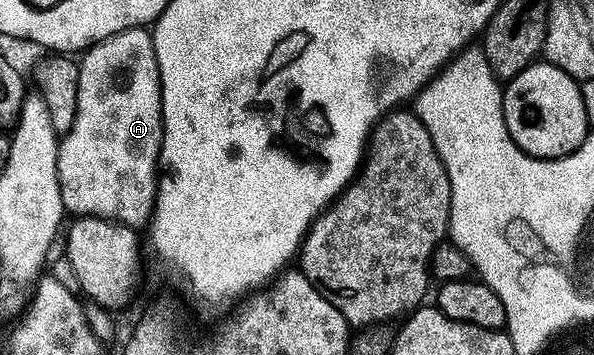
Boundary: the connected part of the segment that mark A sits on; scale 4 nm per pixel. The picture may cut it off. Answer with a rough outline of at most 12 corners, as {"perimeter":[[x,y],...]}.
{"perimeter":[[151,30],[78,63],[63,209],[146,227],[163,97]]}

